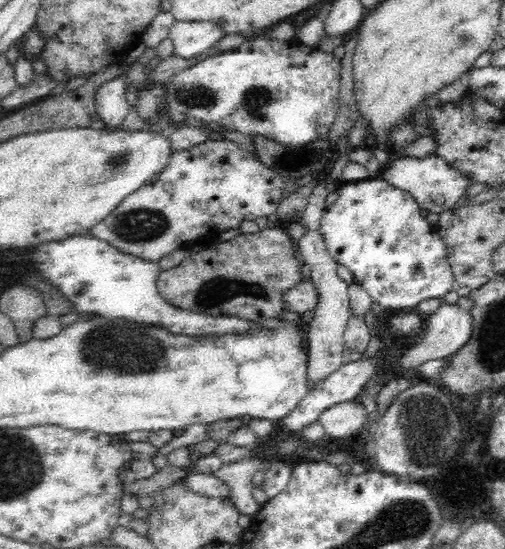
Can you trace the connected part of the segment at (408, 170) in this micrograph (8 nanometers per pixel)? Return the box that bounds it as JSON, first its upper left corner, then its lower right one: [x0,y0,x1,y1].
[382,154,472,214]

